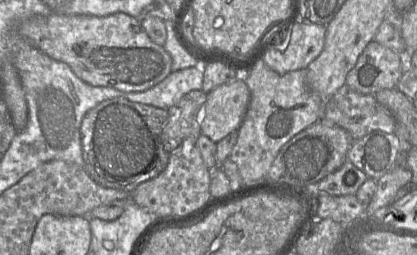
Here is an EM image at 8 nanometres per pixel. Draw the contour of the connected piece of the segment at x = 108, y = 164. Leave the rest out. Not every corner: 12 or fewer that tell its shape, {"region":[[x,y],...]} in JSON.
{"region":[[105,100],[83,117],[84,170],[131,193],[157,177],[168,110]]}

